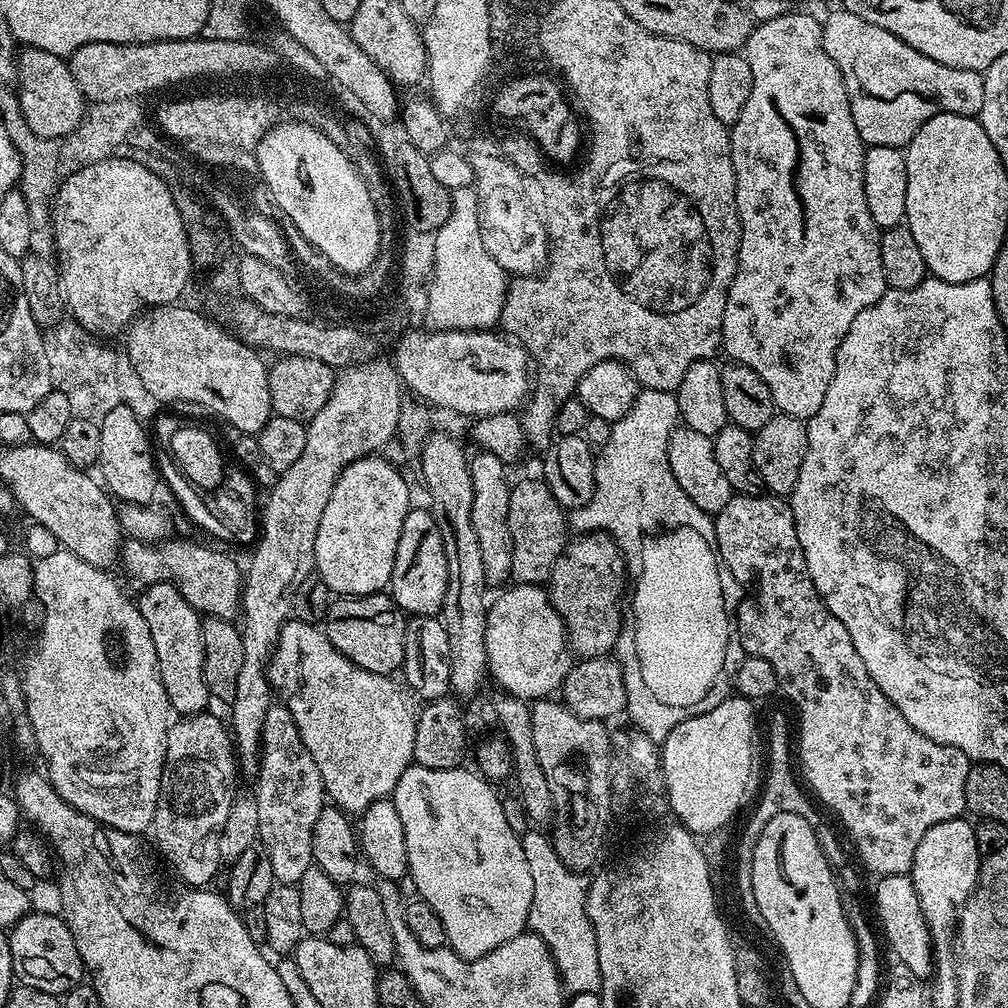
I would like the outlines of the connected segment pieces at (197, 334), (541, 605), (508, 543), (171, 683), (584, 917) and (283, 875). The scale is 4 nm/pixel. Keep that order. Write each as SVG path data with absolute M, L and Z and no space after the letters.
M173 302L170 304L158 304L154 308L147 309L140 313L131 324L128 325L127 336L132 339L132 359L135 361L136 368L140 371L140 376L144 377L144 384L148 386L151 393L162 402L168 400L185 400L188 404L201 404L204 408L213 408L222 419L224 424L237 428L243 433L259 434L262 426L274 413L270 402L270 382L268 381L269 365L262 358L258 358L254 348L240 340L239 336L233 334L224 324L209 318L203 311L195 312L192 308L183 308L183 303Z
M513 583L512 588L505 587L497 600L491 601L486 622L486 658L491 679L496 679L501 689L518 699L535 702L553 695L552 692L563 685L566 674L574 663L574 653L570 647L568 632L564 628L564 619L554 610L547 591L538 584Z
M483 450L477 451L477 456L473 455L468 461L470 478L472 479L472 489L474 490L474 502L472 503L472 521L474 522L474 534L478 534L478 546L482 550L482 570L485 581L489 585L503 585L512 575L512 539L510 538L510 526L508 525L508 515L510 514L510 490L512 484L508 480L509 469L494 454Z
M149 584L141 592L144 593L142 593L141 596L138 596L140 613L142 614L142 618L146 618L146 626L150 626L150 638L154 638L154 654L158 658L160 677L162 678L162 686L166 690L169 709L180 718L185 716L196 716L198 713L205 711L205 709L209 707L208 703L210 703L206 678L204 677L204 651L202 650L202 626L200 625L202 619L201 613L196 612L194 606L190 606L190 602L186 602L186 598L182 598L182 594L173 584Z
M529 830L520 836L522 854L526 854L526 862L534 878L534 902L530 902L528 928L538 933L542 942L546 942L560 971L561 981L569 993L599 993L598 946L594 926L586 910L589 881L586 876L584 880L583 871L566 867L558 858L555 843L540 832L543 831Z
M274 704L266 714L260 748L259 774L254 789L258 806L258 842L269 855L270 867L279 884L299 882L313 865L313 830L326 803L322 774L298 734L288 708Z

